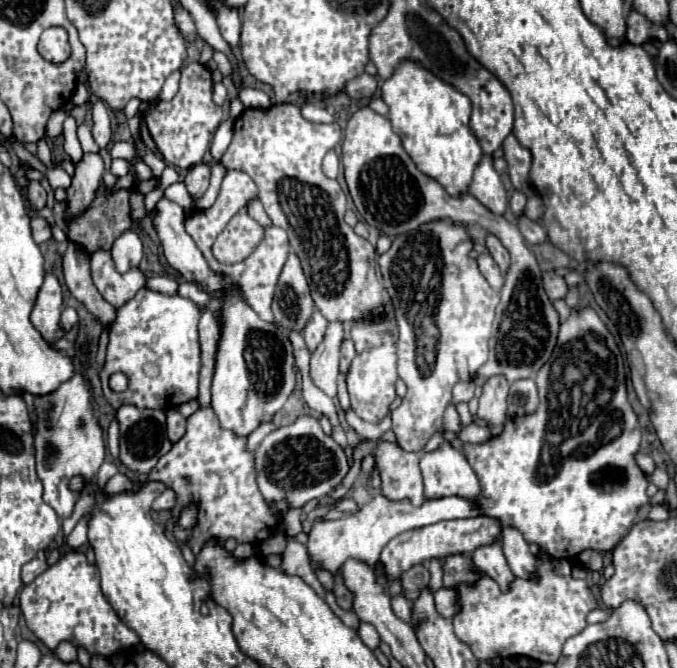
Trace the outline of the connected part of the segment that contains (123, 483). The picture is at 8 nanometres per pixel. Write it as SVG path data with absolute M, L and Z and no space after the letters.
M115 474L115 476L105 484L105 496L111 498L111 496L123 492L123 490L129 490L129 488L135 488L135 484L133 484L129 478L125 478L123 474Z

